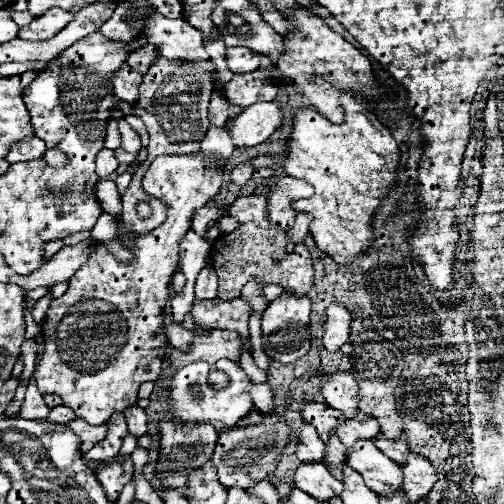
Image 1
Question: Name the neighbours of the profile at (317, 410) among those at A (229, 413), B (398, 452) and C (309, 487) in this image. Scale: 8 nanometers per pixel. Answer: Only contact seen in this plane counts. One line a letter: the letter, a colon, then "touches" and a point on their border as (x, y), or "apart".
A: apart
B: apart
C: apart

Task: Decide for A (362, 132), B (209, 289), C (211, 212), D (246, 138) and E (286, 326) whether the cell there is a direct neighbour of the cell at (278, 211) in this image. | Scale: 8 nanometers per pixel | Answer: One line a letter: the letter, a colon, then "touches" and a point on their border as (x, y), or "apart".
A: touches (307, 183)
B: apart
C: apart
D: apart
E: apart

